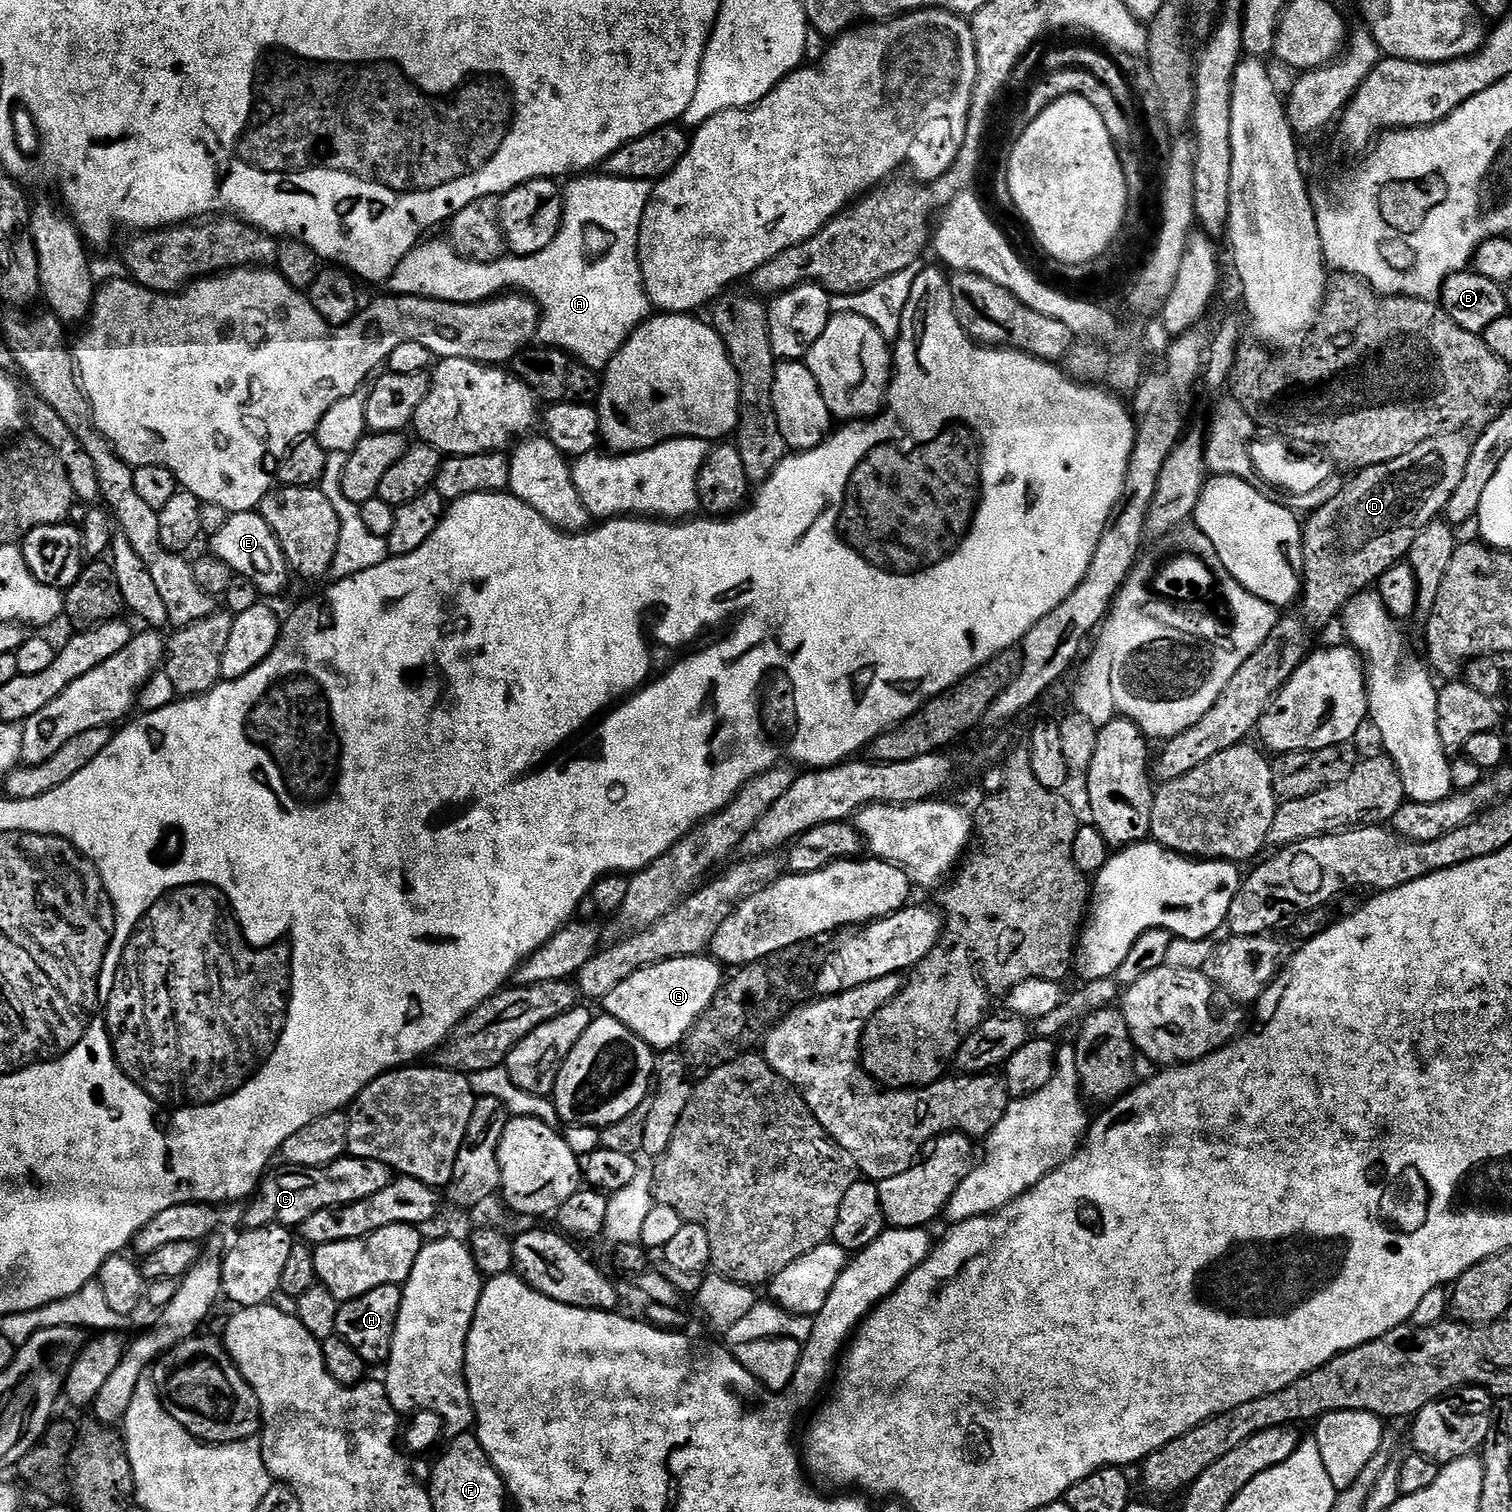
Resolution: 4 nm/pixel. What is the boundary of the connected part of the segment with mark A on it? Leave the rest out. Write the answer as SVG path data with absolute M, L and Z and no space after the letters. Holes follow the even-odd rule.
M584 174L579 178L572 178L563 185L564 194L564 217L562 218L562 226L558 230L558 234L554 238L554 242L550 242L550 246L546 246L546 250L538 250L538 254L530 254L529 256L517 256L515 254L505 255L503 260L495 260L487 264L486 262L478 262L477 260L467 260L465 256L460 256L451 243L447 239L428 240L416 245L410 250L410 254L406 254L406 258L402 258L402 262L394 270L394 274L386 281L386 288L389 293L398 296L425 296L431 300L445 300L446 302L454 302L455 304L483 304L486 300L491 300L501 294L507 293L509 290L515 290L517 293L530 296L535 300L536 305L540 308L540 331L538 340L541 345L549 348L558 348L562 352L581 360L588 368L603 370L608 367L609 362L616 357L618 350L626 341L632 337L632 333L649 319L650 313L653 311L652 301L649 300L646 290L644 289L644 279L642 278L642 270L640 269L640 253L638 252L638 238L640 237L640 223L644 217L644 211L648 205L648 199L652 197L653 185L646 180L623 180L622 178L614 178L603 174ZM588 228L601 228L606 235L612 236L612 241L608 244L608 249L601 254L597 260L591 260L588 257Z

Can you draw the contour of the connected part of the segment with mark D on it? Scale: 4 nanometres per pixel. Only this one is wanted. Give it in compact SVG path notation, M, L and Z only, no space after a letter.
M1463 431L1447 432L1445 436L1435 436L1416 444L1406 454L1390 462L1359 469L1353 475L1356 477L1352 481L1349 479L1344 489L1334 494L1326 506L1318 506L1318 510L1307 513L1302 524L1304 575L1298 601L1306 627L1326 627L1335 616L1337 619L1343 613L1349 600L1371 589L1383 572L1407 557L1410 546L1414 546L1414 538L1418 538L1424 527L1443 513L1454 490L1458 490L1458 482L1462 482L1462 474L1466 474L1473 437L1464 435L1468 434Z

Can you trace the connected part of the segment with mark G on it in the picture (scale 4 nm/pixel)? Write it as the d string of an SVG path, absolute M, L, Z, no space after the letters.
M708 954L658 962L638 970L638 974L630 974L626 982L610 990L602 1001L602 1008L607 1015L618 1018L622 1026L638 1034L638 1038L652 1049L672 1050L683 1045L684 1035L696 1019L716 1003L722 992L723 971L725 969Z

